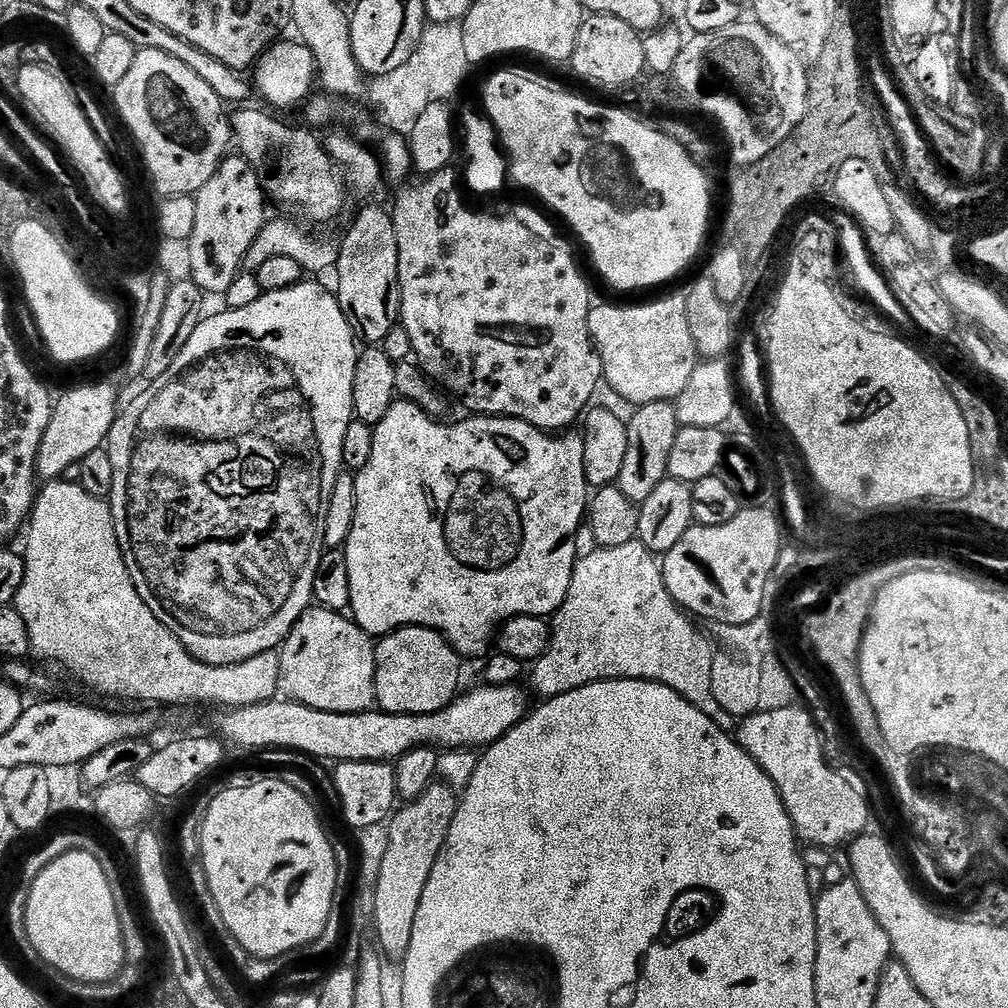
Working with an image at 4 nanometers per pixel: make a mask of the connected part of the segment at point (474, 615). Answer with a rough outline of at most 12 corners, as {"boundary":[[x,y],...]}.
{"boundary":[[397,399],[342,549],[367,636],[483,657],[570,590],[580,434]]}

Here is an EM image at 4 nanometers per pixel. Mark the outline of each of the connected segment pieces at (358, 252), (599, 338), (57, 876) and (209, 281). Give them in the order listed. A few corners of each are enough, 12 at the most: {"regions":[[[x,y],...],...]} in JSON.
{"regions":[[[387,207],[352,220],[336,301],[362,344],[400,318],[398,234]],[[683,295],[597,303],[603,383],[674,402],[698,355]],[[95,851],[67,852],[24,901],[31,950],[103,986],[125,967]],[[229,154],[194,197],[191,280],[223,294],[266,223],[258,174]]]}

